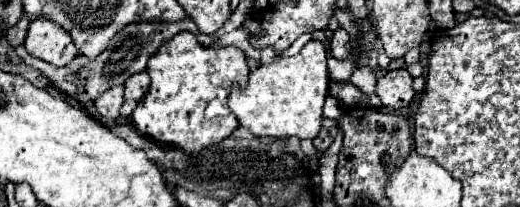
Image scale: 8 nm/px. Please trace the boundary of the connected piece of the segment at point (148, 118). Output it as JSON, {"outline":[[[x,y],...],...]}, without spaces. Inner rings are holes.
{"outline":[[[182,31],[168,41],[162,41],[158,51],[150,55],[146,71],[150,75],[150,89],[148,89],[148,95],[144,95],[142,101],[138,101],[132,113],[132,123],[142,135],[154,137],[156,141],[162,141],[162,143],[178,145],[186,153],[198,153],[206,145],[226,139],[238,127],[238,119],[234,117],[234,113],[227,105],[228,91],[234,81],[238,81],[240,85],[246,85],[246,77],[250,69],[246,65],[244,51],[238,49],[236,45],[204,47],[196,41],[192,33]]]}

